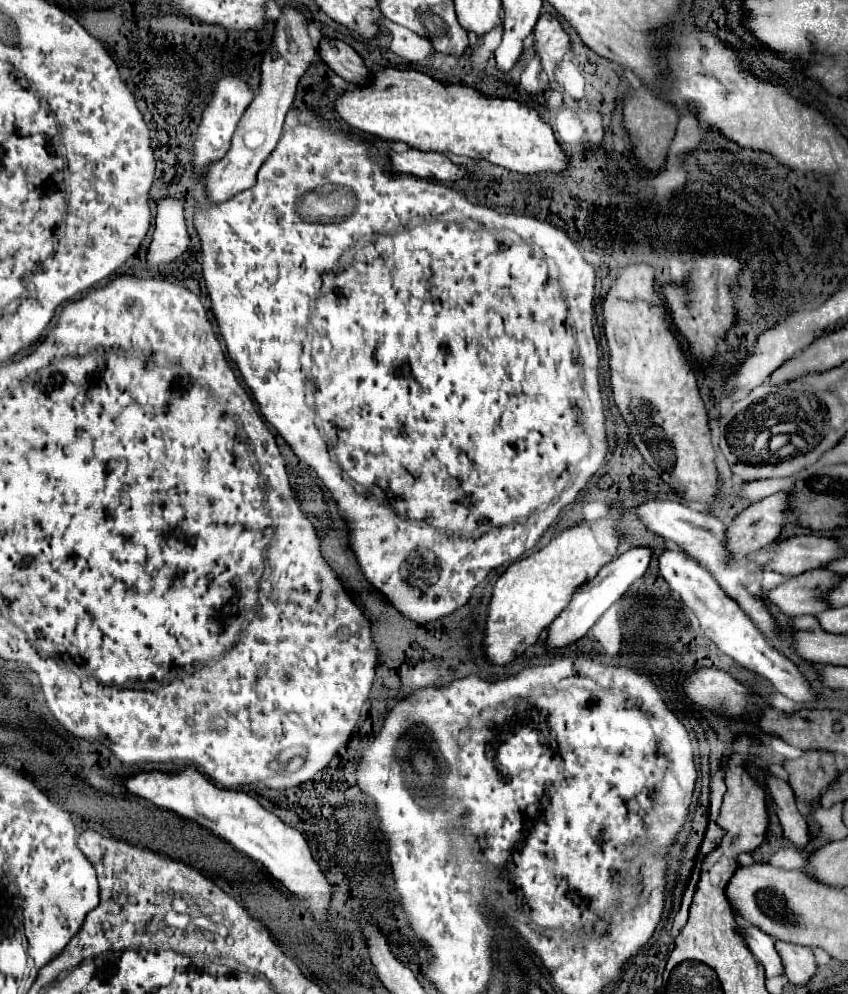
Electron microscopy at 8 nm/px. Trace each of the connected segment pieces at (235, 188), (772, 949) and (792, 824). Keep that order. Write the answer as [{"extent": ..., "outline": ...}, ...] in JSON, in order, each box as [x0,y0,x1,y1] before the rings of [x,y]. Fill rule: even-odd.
[{"extent":[206,8,316,202],"outline":[[[284,8],[282,18],[276,22],[276,34],[272,46],[268,48],[262,60],[260,90],[254,102],[250,104],[250,108],[246,110],[244,118],[240,120],[228,154],[210,166],[210,172],[206,176],[206,194],[212,202],[224,202],[226,198],[232,198],[234,194],[254,186],[258,168],[272,154],[274,146],[280,140],[284,118],[294,102],[298,80],[308,70],[314,58],[316,58],[316,48],[312,46],[312,40],[306,32],[304,16],[294,8]]]},{"extent":[740,928,784,978],"outline":[[[742,928],[740,932],[742,932],[750,952],[766,968],[766,978],[784,976],[784,964],[782,964],[778,950],[776,950],[776,944],[774,944],[776,940],[758,928]]]},{"extent":[768,776,810,848],"outline":[[[776,776],[768,778],[768,788],[770,788],[770,794],[776,802],[776,814],[780,818],[784,838],[788,842],[792,842],[794,846],[804,848],[810,842],[810,832],[808,832],[808,824],[806,824],[804,816],[800,814],[800,810],[796,806],[796,798],[794,798],[792,788]]]}]

